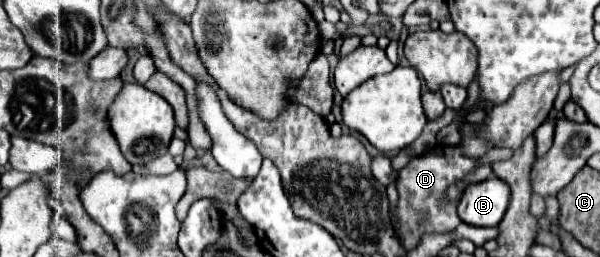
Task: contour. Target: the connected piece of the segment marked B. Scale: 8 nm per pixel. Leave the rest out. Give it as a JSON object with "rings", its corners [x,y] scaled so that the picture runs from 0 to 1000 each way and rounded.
{"rings":[[[815,693],[775,732],[762,833],[785,879],[832,879],[848,809],[848,770],[848,724],[832,693]]]}

